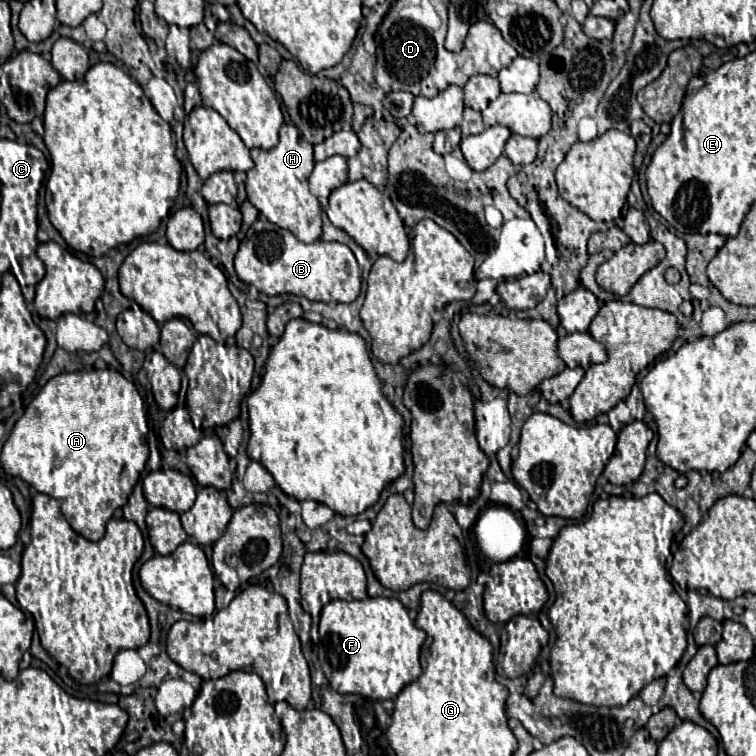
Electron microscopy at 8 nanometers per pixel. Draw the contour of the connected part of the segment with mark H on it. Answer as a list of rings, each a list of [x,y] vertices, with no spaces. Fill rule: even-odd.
[[[283,125],[279,131],[279,143],[269,151],[251,149],[251,159],[255,167],[247,171],[245,187],[247,199],[259,209],[259,213],[263,213],[277,227],[291,231],[303,243],[313,243],[321,239],[321,205],[307,185],[315,163],[313,145],[305,141],[301,131],[295,125]]]

